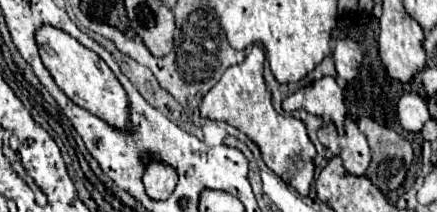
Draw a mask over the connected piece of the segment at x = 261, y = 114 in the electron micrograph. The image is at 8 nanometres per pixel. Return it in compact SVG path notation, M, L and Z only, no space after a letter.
M254 45L246 55L244 63L226 69L222 79L210 89L210 93L200 103L200 115L212 121L224 121L252 139L262 153L264 163L288 185L292 185L300 195L310 193L314 181L315 146L306 135L306 127L300 119L278 115L270 103L270 93L266 89L264 77L264 49Z

